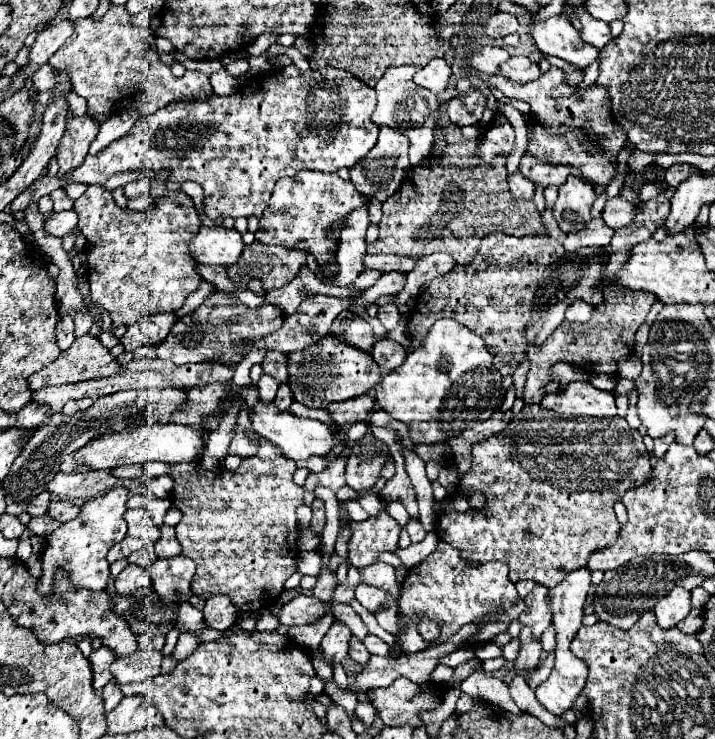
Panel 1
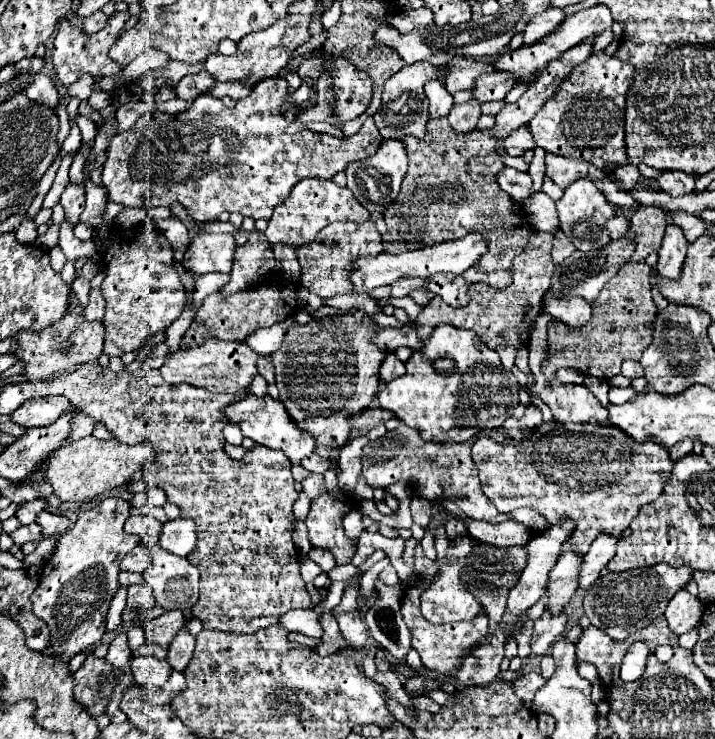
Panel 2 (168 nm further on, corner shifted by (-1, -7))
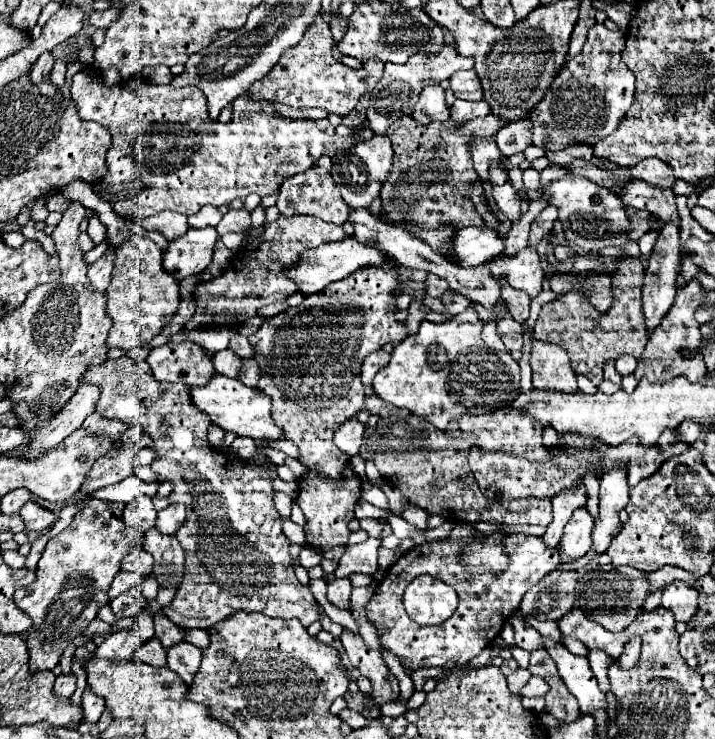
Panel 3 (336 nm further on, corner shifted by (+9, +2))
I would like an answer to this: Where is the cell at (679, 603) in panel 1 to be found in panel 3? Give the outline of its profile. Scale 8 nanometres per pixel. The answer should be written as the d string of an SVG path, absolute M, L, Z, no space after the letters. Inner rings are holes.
M674 581L672 585L664 587L662 593L662 607L674 613L676 621L690 621L690 617L698 609L698 591L694 587L684 585L682 581Z

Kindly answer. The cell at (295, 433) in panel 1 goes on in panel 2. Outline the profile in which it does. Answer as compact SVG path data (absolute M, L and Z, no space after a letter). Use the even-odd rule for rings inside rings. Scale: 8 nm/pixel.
M244 394L242 400L228 404L224 408L224 416L228 418L228 422L240 426L244 438L250 438L256 444L272 448L272 450L282 450L292 464L300 464L300 460L304 456L314 452L314 438L310 438L310 434L298 430L298 426L294 426L294 422L290 420L284 404L280 400L274 400L268 394L262 398L254 396L254 394Z

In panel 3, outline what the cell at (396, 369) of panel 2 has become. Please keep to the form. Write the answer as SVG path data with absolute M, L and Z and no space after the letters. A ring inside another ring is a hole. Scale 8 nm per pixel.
M380 349L380 351L370 353L370 355L364 359L364 363L362 363L362 383L364 383L364 385L372 385L374 375L376 375L380 369L384 369L388 363L390 363L390 355L388 355L386 351Z

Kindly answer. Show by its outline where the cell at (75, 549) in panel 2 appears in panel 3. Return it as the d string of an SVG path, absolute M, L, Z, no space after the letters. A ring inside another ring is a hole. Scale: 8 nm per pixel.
M90 499L60 535L48 541L38 567L36 581L16 589L16 605L30 615L32 627L28 631L28 655L30 669L44 671L54 669L68 643L78 637L98 611L110 601L108 587L120 569L122 557L144 541L144 535L122 521L124 503Z

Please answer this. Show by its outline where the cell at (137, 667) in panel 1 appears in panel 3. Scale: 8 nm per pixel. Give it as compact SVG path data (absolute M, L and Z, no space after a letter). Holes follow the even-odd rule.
M152 637L152 639L144 641L144 645L140 645L140 649L136 649L136 659L144 661L148 665L154 665L154 667L164 667L166 665L166 649L160 645L158 637Z

